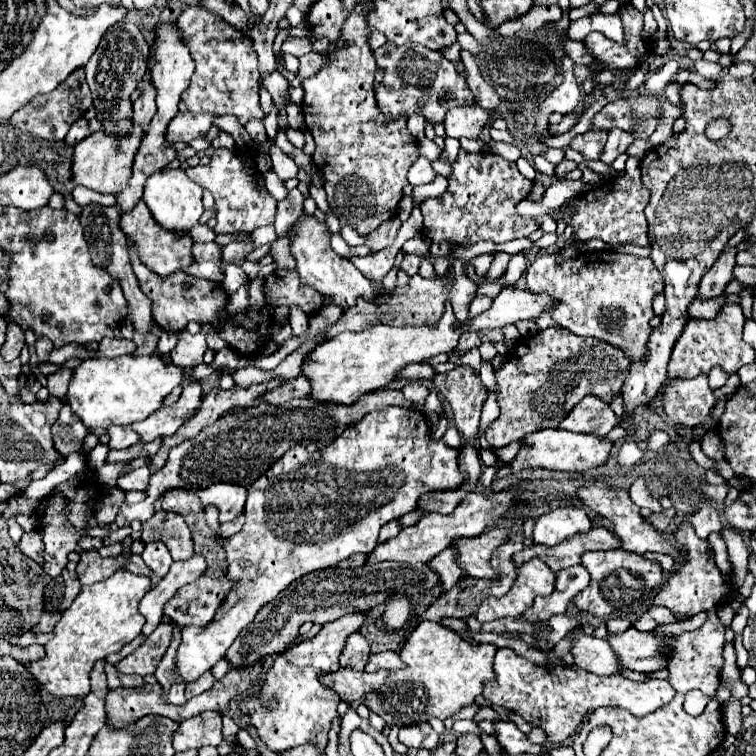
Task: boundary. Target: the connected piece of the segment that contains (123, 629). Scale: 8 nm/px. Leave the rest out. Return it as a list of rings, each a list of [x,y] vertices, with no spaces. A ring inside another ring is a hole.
[[[117,570],[111,578],[81,588],[75,602],[61,614],[53,638],[45,646],[45,656],[27,664],[27,670],[31,670],[39,684],[55,698],[85,698],[93,664],[111,652],[119,652],[141,634],[143,616],[139,616],[137,606],[149,586],[151,580],[147,576]]]

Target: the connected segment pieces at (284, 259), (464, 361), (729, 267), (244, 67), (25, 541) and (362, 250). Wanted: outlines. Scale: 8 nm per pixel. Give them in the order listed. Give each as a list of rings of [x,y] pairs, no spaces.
[[[277,237],[275,242],[271,242],[270,254],[275,262],[279,262],[279,269],[295,269],[296,261],[291,254],[291,240],[289,238]]]
[[[478,348],[471,349],[463,356],[457,357],[453,354],[453,352],[450,352],[448,356],[448,361],[453,363],[454,365],[470,365],[475,370],[475,372],[479,374],[479,370],[481,368],[481,355]]]
[[[735,248],[721,254],[719,260],[711,266],[711,270],[701,278],[699,282],[699,292],[697,298],[699,300],[709,300],[719,296],[721,292],[725,292],[725,286],[735,278],[733,276],[733,268],[735,268]]]
[[[187,6],[179,14],[177,24],[197,64],[195,74],[191,78],[191,86],[181,96],[189,110],[195,114],[201,112],[211,112],[217,116],[233,114],[241,124],[247,124],[249,120],[263,120],[265,112],[259,104],[257,54],[253,50],[251,38],[239,36],[239,32],[235,32],[235,28],[231,28],[225,20],[219,20],[219,16],[203,8]]]
[[[29,532],[29,534],[23,534],[21,542],[19,542],[19,548],[29,556],[33,558],[35,562],[43,564],[43,550],[45,550],[45,544],[43,544],[43,536],[41,532]]]
[[[332,234],[330,235],[330,243],[333,250],[336,254],[345,257],[351,258],[354,256],[367,256],[372,253],[371,249],[368,248],[365,244],[358,247],[349,246],[341,235]]]

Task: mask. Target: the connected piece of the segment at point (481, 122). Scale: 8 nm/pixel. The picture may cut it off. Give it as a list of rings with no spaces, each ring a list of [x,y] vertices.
[[[471,104],[467,108],[451,108],[445,116],[445,132],[451,138],[477,138],[483,126],[491,120],[489,112],[483,112],[483,108],[477,108],[477,104]]]

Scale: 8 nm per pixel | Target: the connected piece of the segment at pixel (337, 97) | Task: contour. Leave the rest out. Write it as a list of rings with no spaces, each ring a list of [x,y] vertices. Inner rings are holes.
[[[365,2],[357,4],[351,10],[341,28],[341,42],[337,42],[325,52],[327,66],[321,66],[321,70],[315,76],[303,82],[305,124],[315,140],[315,152],[311,158],[325,178],[323,188],[327,192],[329,206],[333,212],[339,214],[343,222],[351,224],[361,236],[371,234],[381,222],[395,216],[397,204],[403,198],[403,186],[407,184],[407,170],[419,158],[417,142],[407,130],[407,120],[391,122],[379,112],[375,104],[375,94],[373,94],[375,58],[369,48],[369,34],[371,34],[367,26],[369,14],[371,14],[371,4]]]

